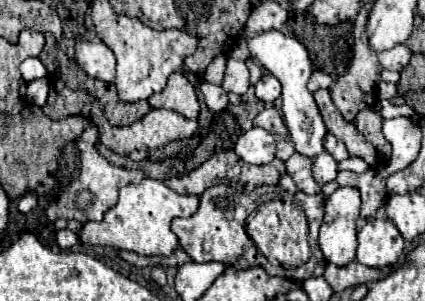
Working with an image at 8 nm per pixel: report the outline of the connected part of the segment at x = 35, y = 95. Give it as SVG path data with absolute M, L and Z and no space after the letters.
M36 79L36 81L28 83L26 97L30 103L42 107L46 103L46 97L48 97L48 79Z

